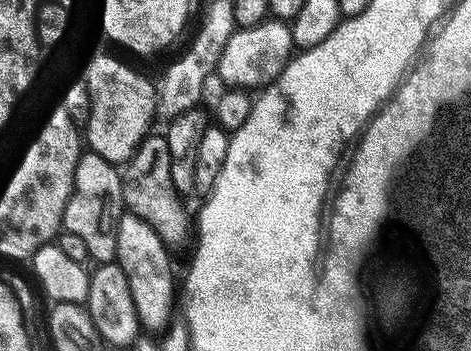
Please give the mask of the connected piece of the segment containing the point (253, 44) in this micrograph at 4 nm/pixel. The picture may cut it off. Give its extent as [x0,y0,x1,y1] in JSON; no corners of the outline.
[216,18,296,90]

